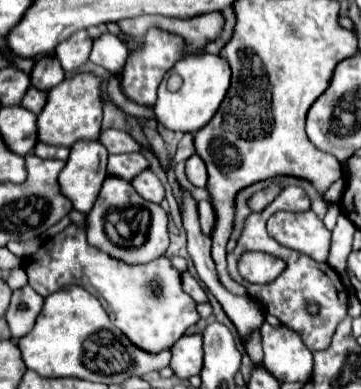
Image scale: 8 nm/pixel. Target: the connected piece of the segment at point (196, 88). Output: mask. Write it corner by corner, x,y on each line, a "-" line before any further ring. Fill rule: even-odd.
203,54
203,56
189,56
179,60
163,78
161,86
159,86
159,98
153,106
155,118
159,124
163,124
169,130
177,130
177,132
191,132
195,134
197,130
201,130
217,112
217,108
221,106
225,92
229,88
229,80
231,80
231,68
229,64
215,56
215,54
-
171,74
179,74
183,78
183,86
177,92
167,90
167,78

